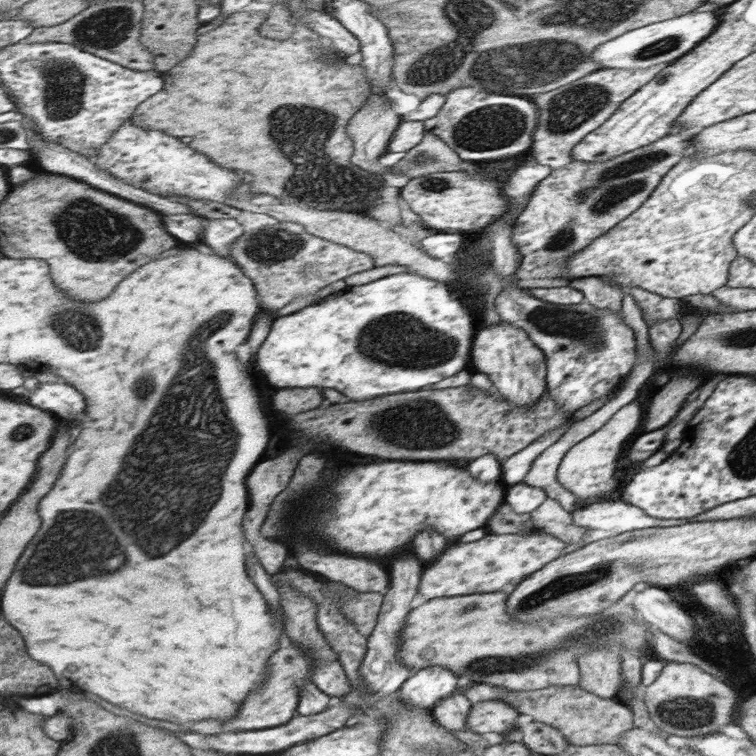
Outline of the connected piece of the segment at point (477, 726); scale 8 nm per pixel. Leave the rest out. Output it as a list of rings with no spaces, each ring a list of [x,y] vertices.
[[[490,700],[478,702],[471,706],[466,719],[468,731],[476,734],[498,732],[501,735],[517,728],[517,719],[520,712],[516,707],[504,700]]]

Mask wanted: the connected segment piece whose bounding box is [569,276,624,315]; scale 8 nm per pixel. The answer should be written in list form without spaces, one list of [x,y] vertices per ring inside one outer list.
[[[598,276],[574,279],[569,286],[580,290],[584,294],[584,301],[592,307],[622,315],[624,293],[618,287],[600,280]]]

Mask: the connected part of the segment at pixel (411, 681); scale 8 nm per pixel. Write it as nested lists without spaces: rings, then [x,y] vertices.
[[[430,666],[413,672],[398,690],[408,710],[431,711],[441,700],[454,693],[459,679],[444,666]]]

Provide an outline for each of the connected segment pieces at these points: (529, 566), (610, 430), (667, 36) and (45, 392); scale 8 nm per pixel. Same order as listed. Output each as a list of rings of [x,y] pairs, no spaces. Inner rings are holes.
[[[533,531],[532,534],[512,533],[490,534],[478,542],[454,544],[446,548],[432,564],[422,572],[422,582],[418,584],[420,602],[446,596],[464,596],[464,594],[482,594],[496,592],[504,584],[521,584],[532,573],[545,568],[550,562],[562,556],[562,540],[550,540],[545,531]],[[488,588],[488,590],[486,590]]]
[[[637,397],[634,401],[617,410],[597,432],[584,438],[584,441],[578,442],[573,449],[566,453],[557,470],[558,482],[561,482],[566,490],[574,493],[584,505],[610,500],[606,496],[616,490],[614,470],[616,470],[618,456],[622,454],[624,446],[638,430],[640,418],[642,418],[642,404]]]
[[[707,8],[686,13],[686,16],[678,15],[678,18],[670,18],[662,22],[650,24],[630,30],[628,34],[622,34],[622,38],[609,40],[596,48],[593,58],[597,60],[601,68],[618,70],[638,70],[650,68],[650,66],[669,64],[684,57],[706,37],[711,36],[718,28],[721,16]]]
[[[40,384],[40,388],[30,398],[32,406],[48,408],[58,412],[64,418],[78,418],[80,412],[86,410],[86,398],[82,398],[80,392],[76,392],[70,384]]]

